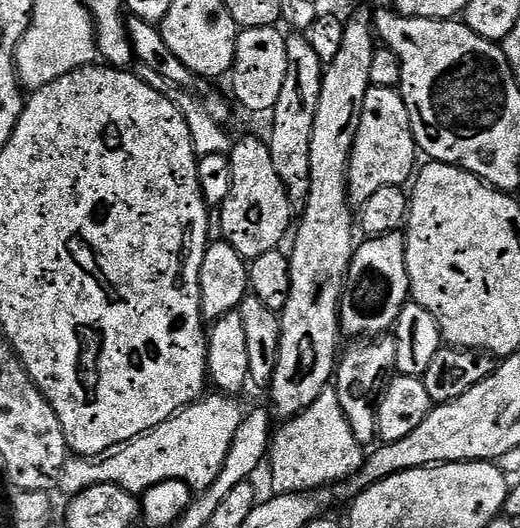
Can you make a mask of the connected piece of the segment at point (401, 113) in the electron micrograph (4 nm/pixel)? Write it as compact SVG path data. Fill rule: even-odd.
M372 87L365 95L365 107L361 111L361 123L351 152L351 166L347 172L349 197L356 206L366 206L372 197L386 185L406 186L416 176L417 146L409 107L398 88Z

